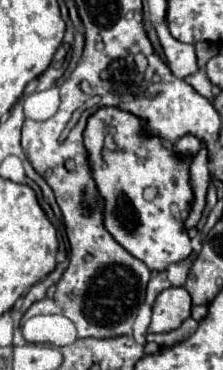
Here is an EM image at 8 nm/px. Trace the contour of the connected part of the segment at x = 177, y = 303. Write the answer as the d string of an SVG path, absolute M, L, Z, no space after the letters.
M171 287L159 293L153 303L149 333L169 333L191 315L191 295L185 287Z

